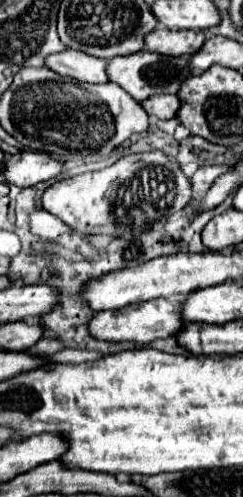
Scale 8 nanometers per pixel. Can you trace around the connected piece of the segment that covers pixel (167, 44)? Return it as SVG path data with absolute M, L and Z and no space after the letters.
M157 27L153 33L145 37L145 47L149 51L169 57L193 55L193 51L201 49L203 43L205 43L203 31L169 31Z

